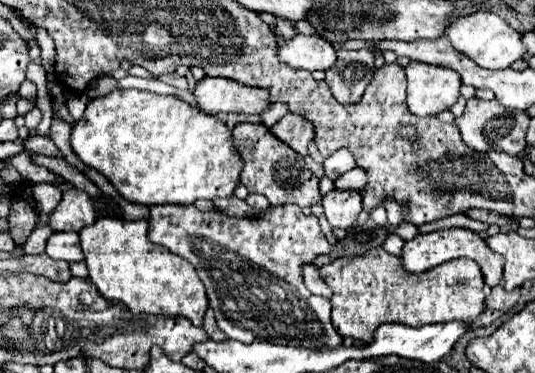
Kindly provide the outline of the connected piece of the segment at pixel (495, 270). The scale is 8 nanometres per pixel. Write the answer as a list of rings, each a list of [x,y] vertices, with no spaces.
[[[451,228],[451,230],[439,230],[439,232],[429,232],[429,234],[419,234],[417,238],[405,242],[403,246],[403,252],[401,252],[401,266],[403,270],[411,272],[411,274],[421,274],[421,272],[427,272],[443,262],[449,262],[451,258],[469,258],[469,260],[475,260],[483,272],[483,278],[485,278],[485,284],[489,286],[497,286],[501,284],[501,278],[503,278],[503,264],[505,260],[501,258],[501,254],[489,250],[489,246],[485,244],[485,240],[471,232],[471,230],[465,230],[465,228]]]

